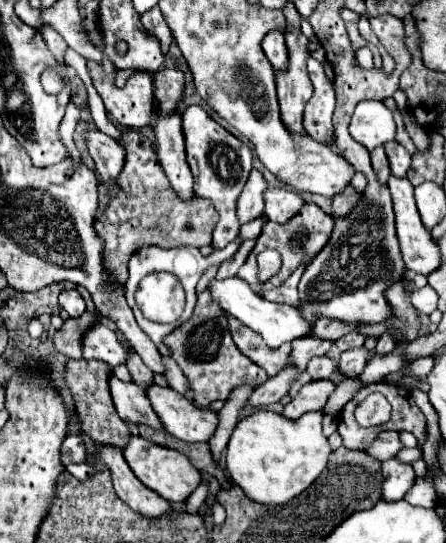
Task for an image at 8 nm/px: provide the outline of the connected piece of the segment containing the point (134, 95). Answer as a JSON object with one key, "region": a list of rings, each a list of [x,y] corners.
{"region":[[[103,55],[103,63],[93,63],[89,61],[87,63],[89,71],[91,71],[91,79],[93,79],[93,85],[97,89],[97,93],[101,95],[103,103],[105,103],[105,109],[109,113],[109,117],[123,125],[123,127],[131,127],[131,129],[141,129],[141,127],[149,127],[151,123],[151,117],[153,117],[153,111],[155,111],[155,101],[153,101],[153,83],[151,83],[151,77],[147,73],[135,73],[133,79],[127,81],[127,85],[123,89],[119,89],[115,85],[115,67],[111,67],[111,63],[107,63],[105,55]]]}

